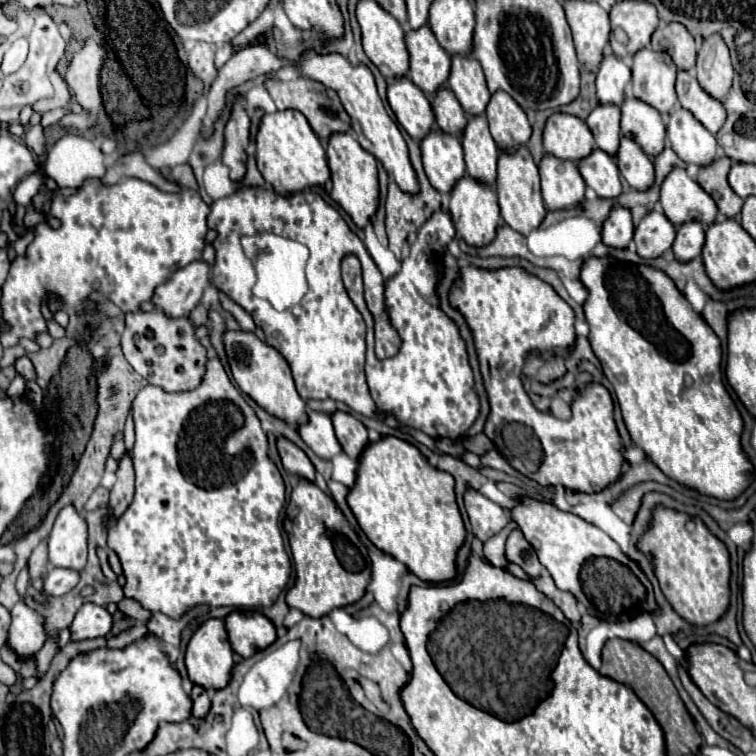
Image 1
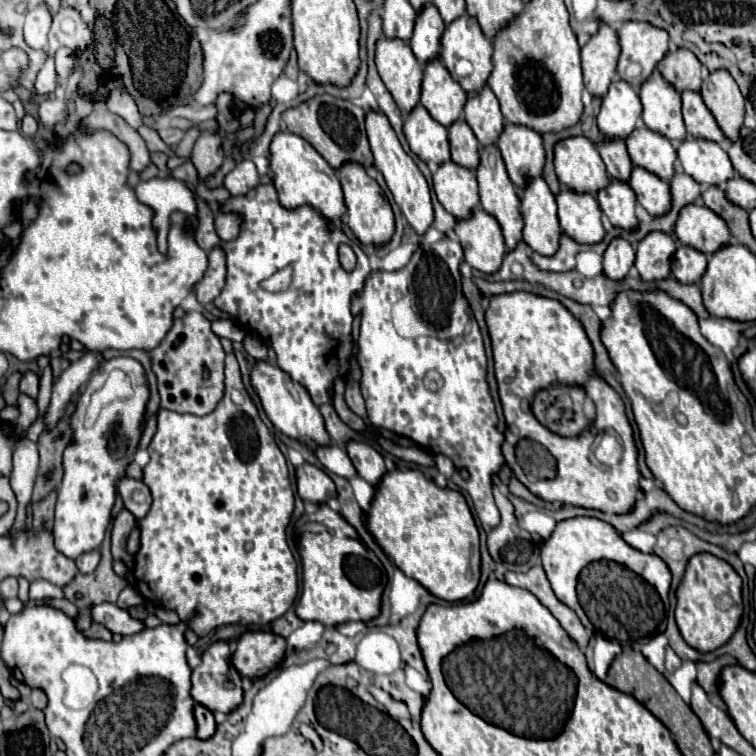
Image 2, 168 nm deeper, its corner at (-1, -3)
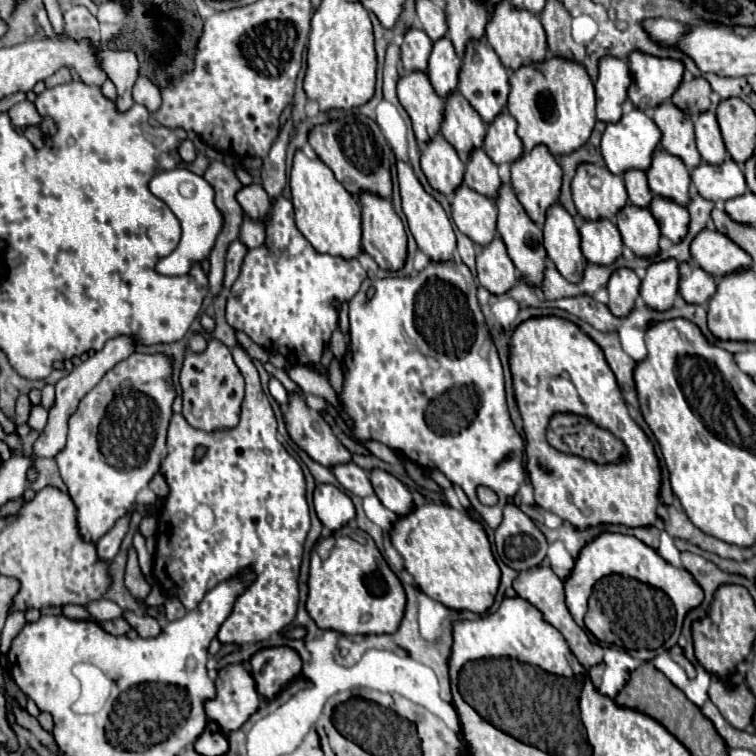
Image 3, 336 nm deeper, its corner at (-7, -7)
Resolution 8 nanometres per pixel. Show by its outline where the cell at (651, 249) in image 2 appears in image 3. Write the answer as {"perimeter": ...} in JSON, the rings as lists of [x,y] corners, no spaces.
{"perimeter":[[[654,262],[646,270],[646,278],[640,286],[640,296],[652,310],[664,312],[672,308],[678,294],[678,262]]]}

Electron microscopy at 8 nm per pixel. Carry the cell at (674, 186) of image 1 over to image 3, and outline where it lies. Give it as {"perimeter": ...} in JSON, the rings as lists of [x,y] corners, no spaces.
{"perimeter":[[[704,228],[690,246],[692,260],[696,266],[702,266],[716,280],[728,274],[734,274],[742,268],[752,268],[752,258],[736,246],[730,238],[716,230]]]}

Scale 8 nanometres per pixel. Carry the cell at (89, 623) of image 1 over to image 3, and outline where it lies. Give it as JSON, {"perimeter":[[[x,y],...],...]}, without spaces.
{"perimeter":[[[124,612],[124,618],[130,622],[130,626],[142,638],[152,638],[152,636],[160,634],[160,624],[154,618],[150,618],[150,616],[138,616],[134,612]]]}

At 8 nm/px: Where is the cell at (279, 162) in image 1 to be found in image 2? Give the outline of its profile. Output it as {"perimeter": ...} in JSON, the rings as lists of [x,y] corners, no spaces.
{"perimeter":[[[284,130],[272,138],[270,172],[272,172],[272,182],[276,186],[280,204],[284,208],[296,208],[302,204],[310,204],[310,206],[318,208],[324,218],[332,218],[332,220],[342,218],[342,214],[346,212],[336,170],[302,136],[294,134],[290,130]]]}

